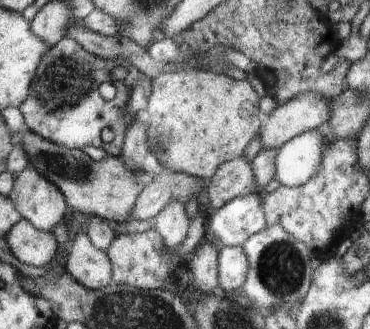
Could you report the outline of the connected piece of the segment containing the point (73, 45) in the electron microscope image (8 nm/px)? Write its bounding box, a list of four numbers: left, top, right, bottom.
[19,36,139,157]

